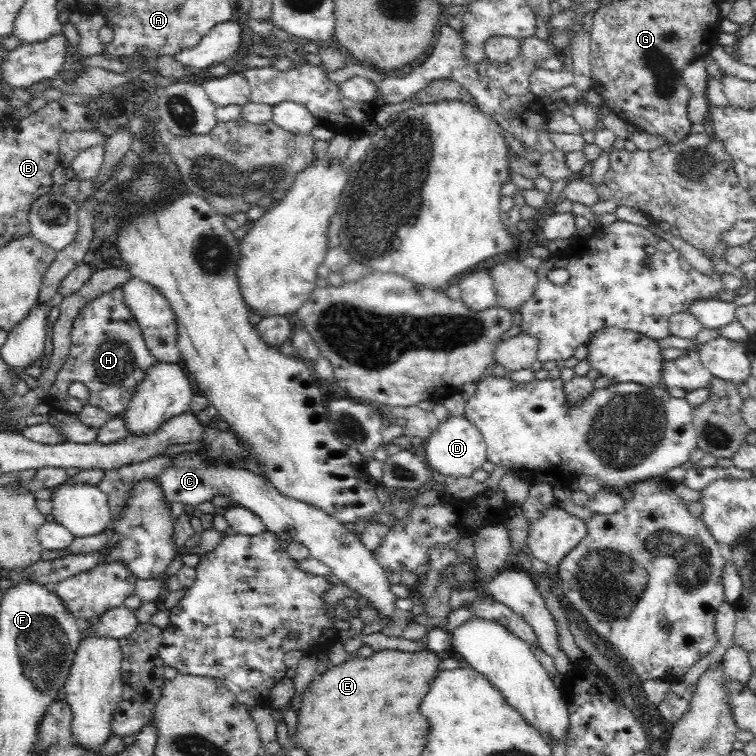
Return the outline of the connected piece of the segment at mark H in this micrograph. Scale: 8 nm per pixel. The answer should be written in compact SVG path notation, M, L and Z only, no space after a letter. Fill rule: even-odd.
M122 286L102 294L95 300L86 303L83 308L80 308L79 314L76 316L72 326L70 342L68 356L58 373L54 386L52 386L46 398L47 404L52 409L76 414L83 405L80 400L70 398L68 387L73 382L82 382L90 393L88 404L98 406L98 408L102 408L104 412L108 412L112 416L122 416L123 412L129 407L132 398L136 395L138 384L146 376L148 368L154 364L153 355L144 342L140 326L124 303L124 289L122 289Z

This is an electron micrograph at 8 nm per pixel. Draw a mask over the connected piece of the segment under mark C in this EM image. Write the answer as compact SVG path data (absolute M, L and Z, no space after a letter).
M194 453L175 455L173 463L162 471L158 483L162 487L162 495L168 507L174 503L198 507L216 494L227 494L236 506L247 508L260 517L267 532L278 536L279 540L304 544L309 554L330 568L334 576L338 576L352 590L356 590L359 596L369 600L367 606L373 606L379 612L379 618L390 620L391 616L395 619L398 613L394 606L396 597L390 592L391 584L386 580L386 573L372 551L362 544L361 538L354 531L350 532L346 525L342 525L337 518L326 514L320 508L303 500L284 496L272 483L248 469L210 463Z

